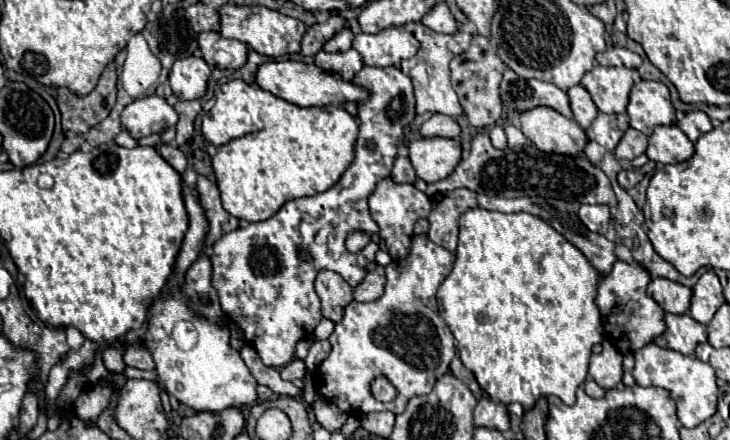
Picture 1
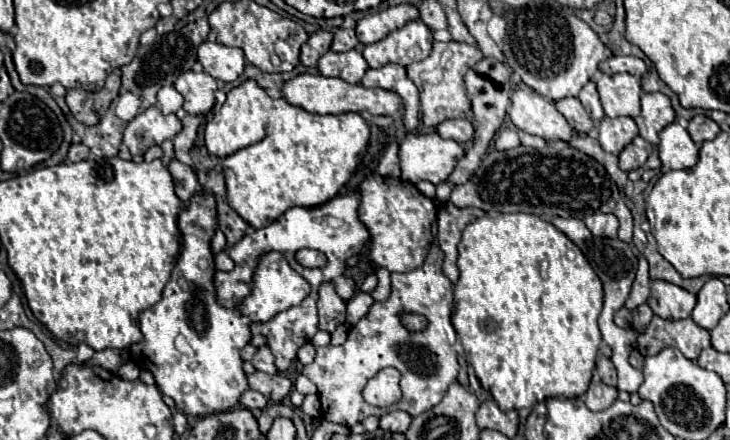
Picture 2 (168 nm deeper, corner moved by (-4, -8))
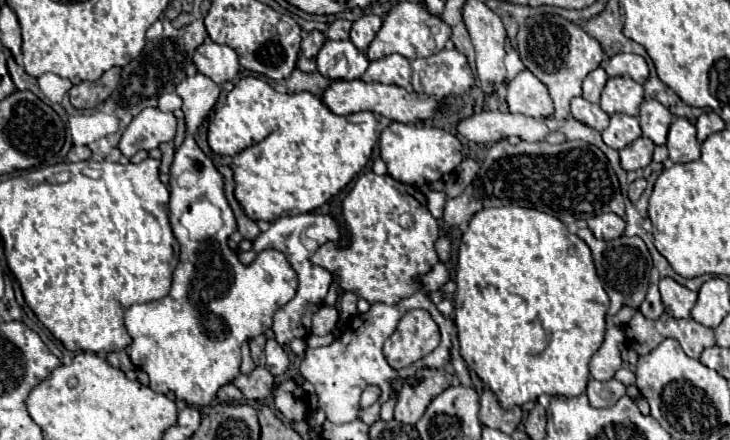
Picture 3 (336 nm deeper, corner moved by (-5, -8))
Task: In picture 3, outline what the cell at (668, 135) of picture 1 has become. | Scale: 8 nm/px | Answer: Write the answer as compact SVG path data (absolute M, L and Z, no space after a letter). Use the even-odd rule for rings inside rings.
M676 117L668 133L668 153L674 163L690 163L700 157L700 143L696 139L696 127L684 119Z

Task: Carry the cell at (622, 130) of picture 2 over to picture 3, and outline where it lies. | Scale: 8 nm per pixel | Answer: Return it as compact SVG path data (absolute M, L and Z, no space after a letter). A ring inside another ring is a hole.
M614 113L610 117L610 125L602 131L602 139L608 147L620 151L626 145L630 145L632 141L636 141L642 135L640 131L640 123L638 117L632 115L624 115L624 113Z

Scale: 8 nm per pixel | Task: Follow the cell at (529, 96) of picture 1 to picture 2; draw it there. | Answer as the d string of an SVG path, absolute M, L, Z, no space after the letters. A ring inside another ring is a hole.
M565 97L561 101L555 101L555 107L565 115L565 119L569 121L569 125L577 131L577 133L587 133L593 127L593 121L589 119L589 115L585 113L583 105L579 99L575 97Z

